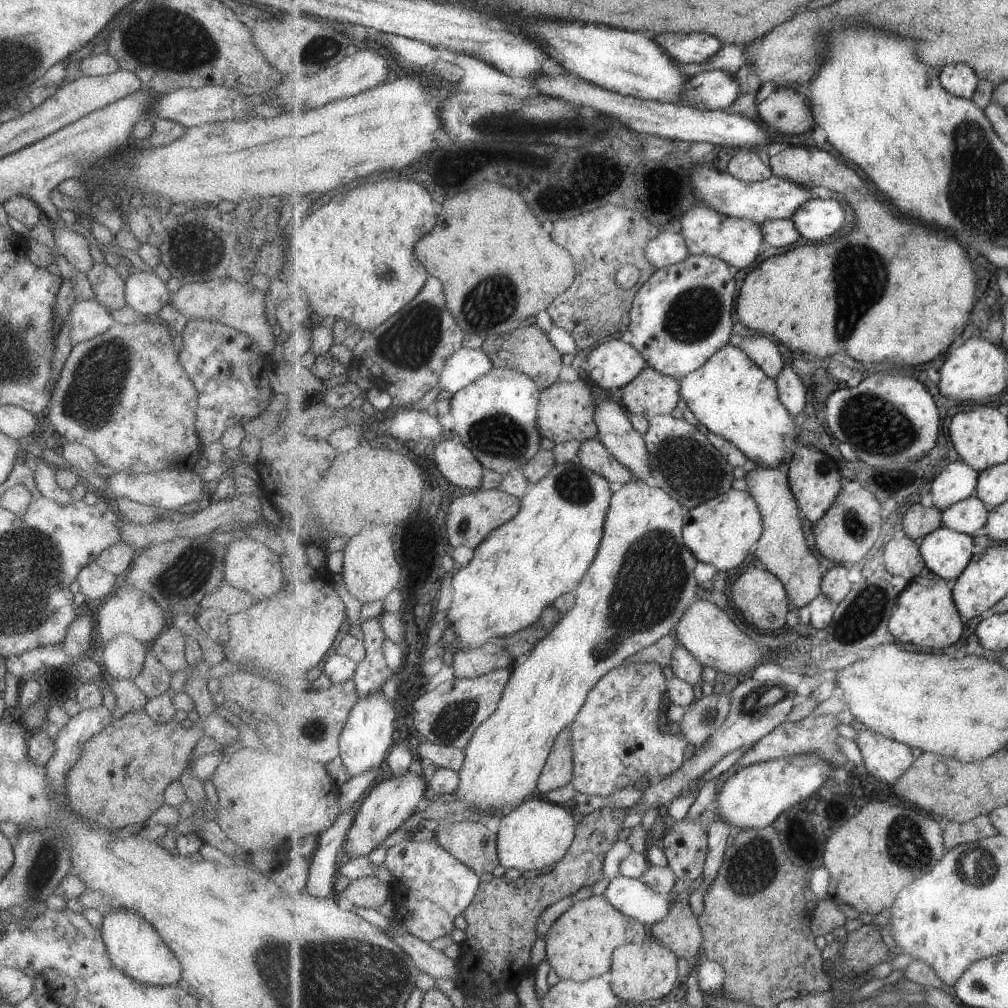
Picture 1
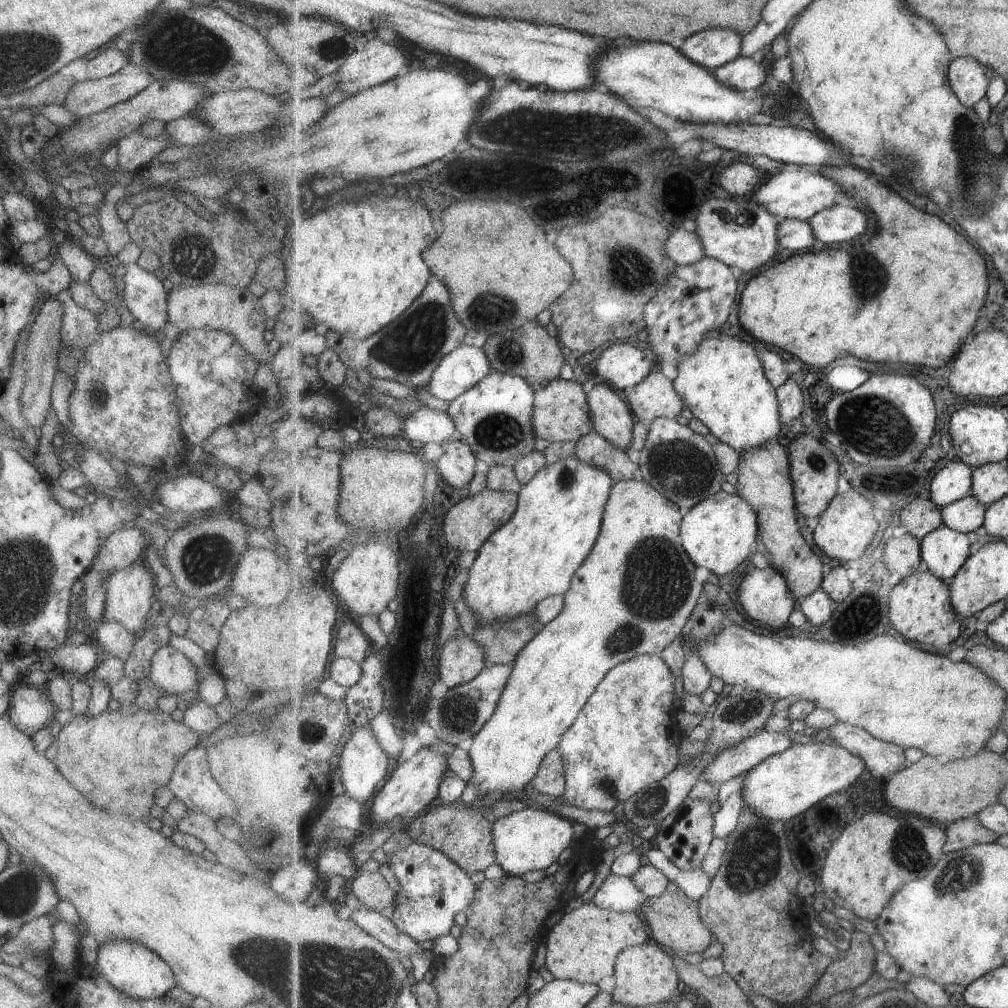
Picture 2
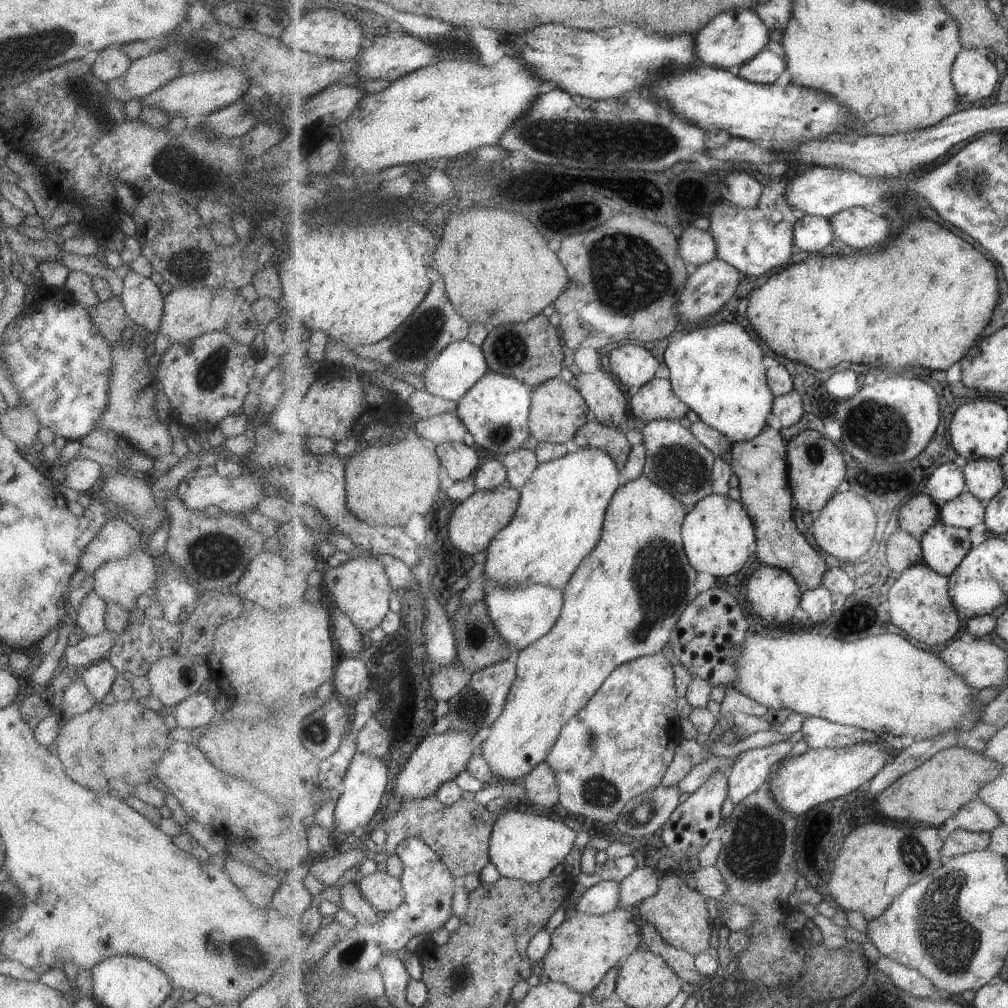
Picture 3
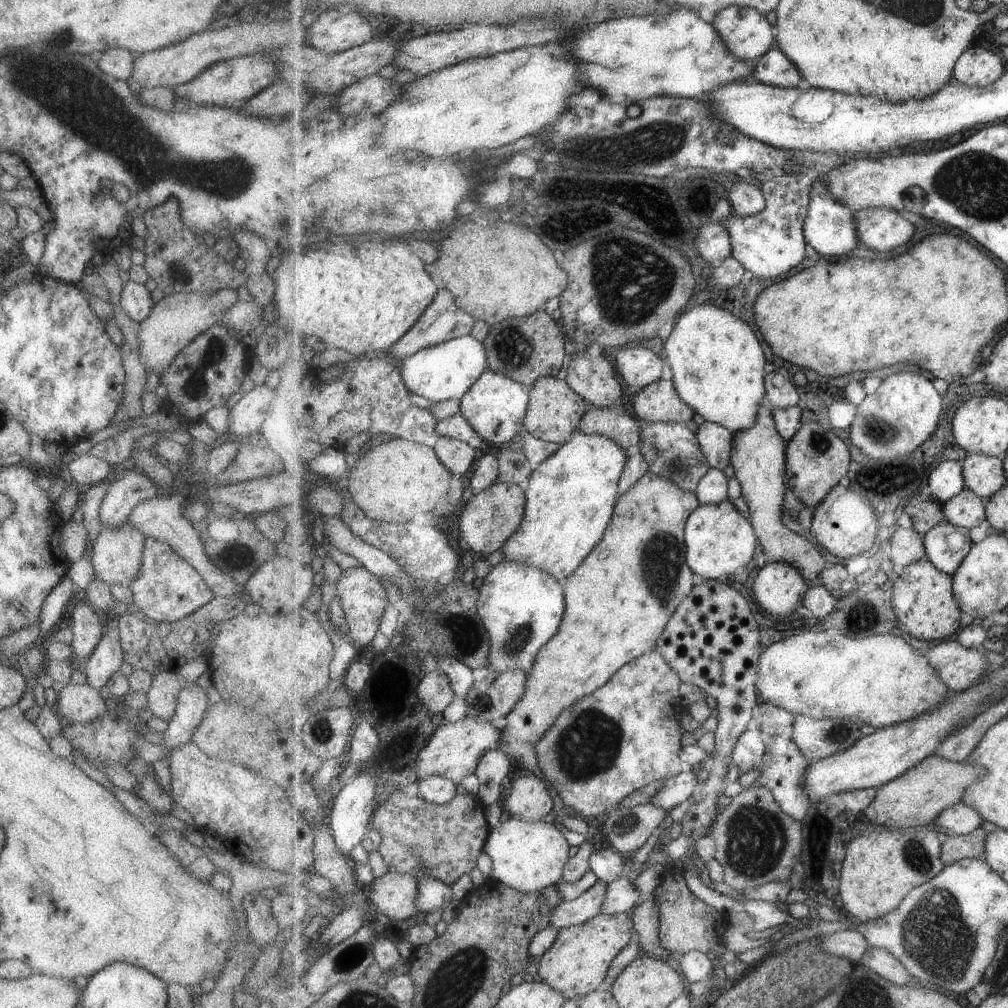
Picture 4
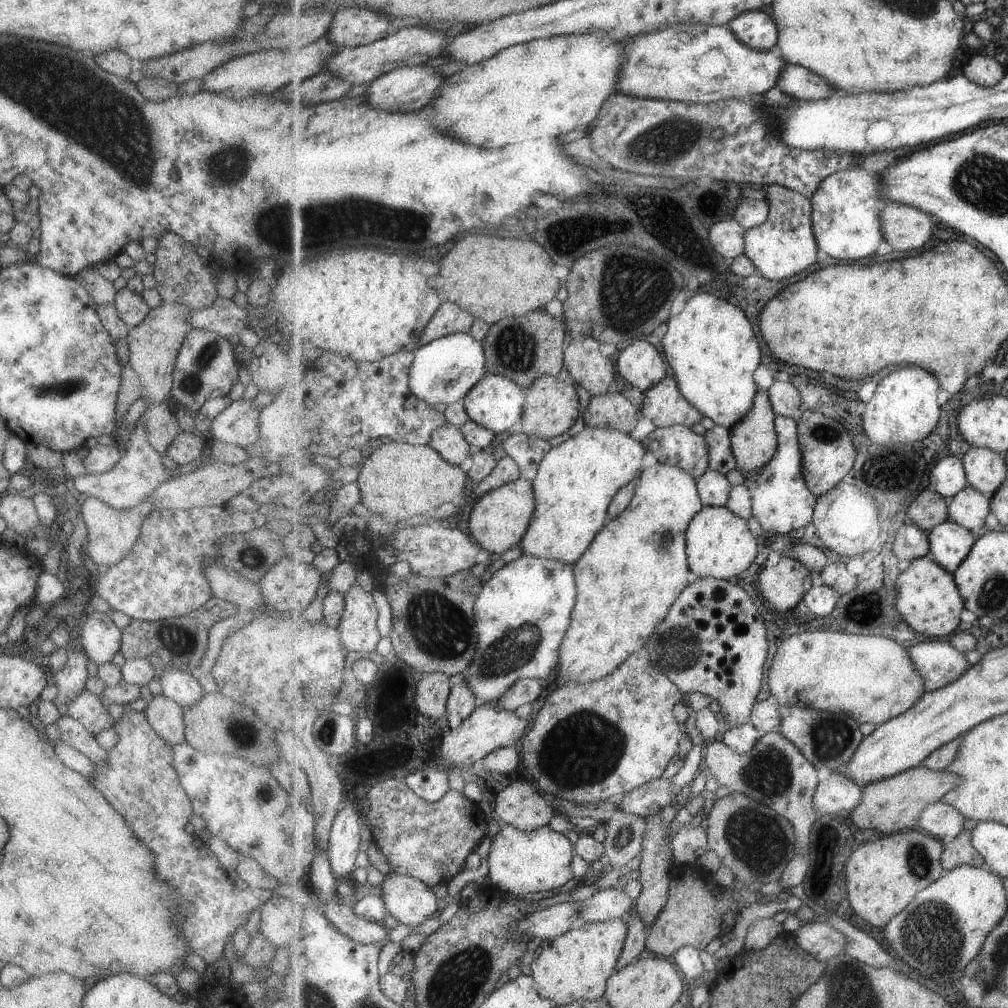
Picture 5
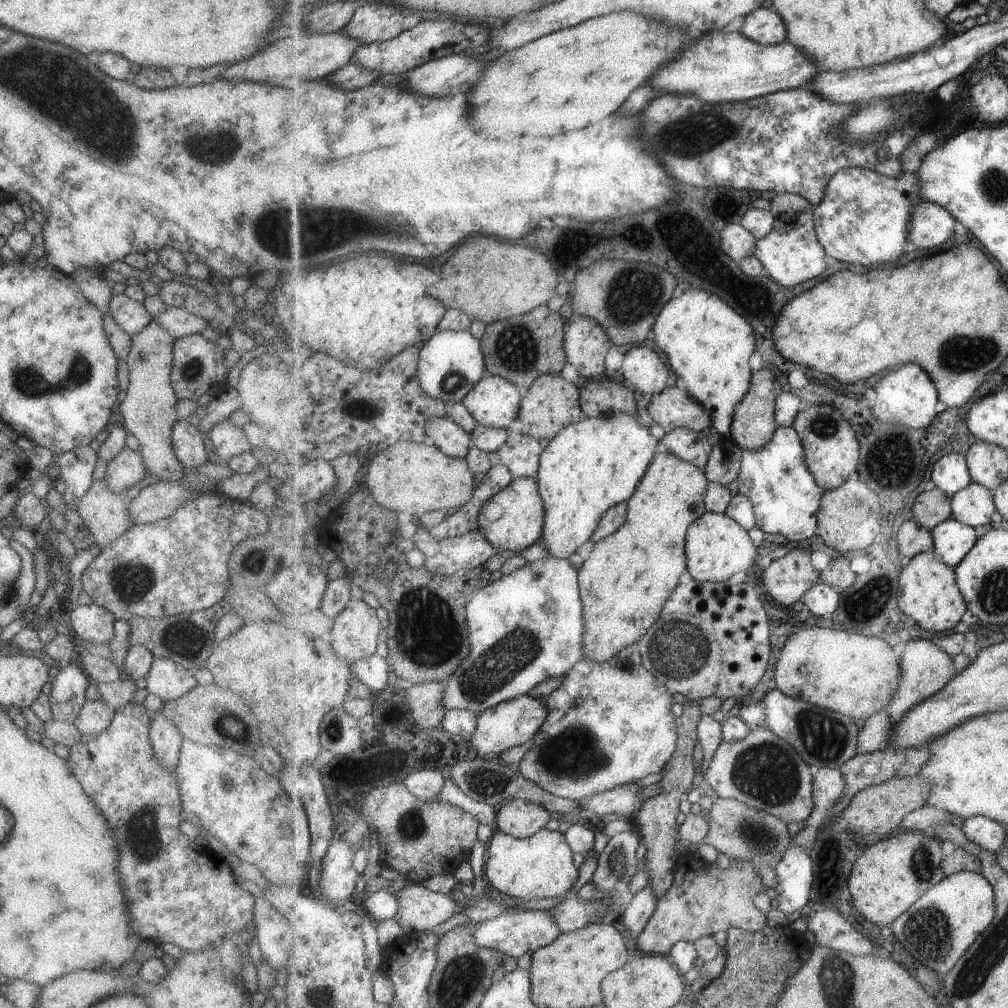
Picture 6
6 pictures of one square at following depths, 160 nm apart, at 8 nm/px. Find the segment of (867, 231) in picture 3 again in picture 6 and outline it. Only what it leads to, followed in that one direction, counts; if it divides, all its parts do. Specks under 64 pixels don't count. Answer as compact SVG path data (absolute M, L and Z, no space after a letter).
M921 201L914 208L913 220L910 222L910 246L923 250L933 250L953 236L957 219L939 203Z

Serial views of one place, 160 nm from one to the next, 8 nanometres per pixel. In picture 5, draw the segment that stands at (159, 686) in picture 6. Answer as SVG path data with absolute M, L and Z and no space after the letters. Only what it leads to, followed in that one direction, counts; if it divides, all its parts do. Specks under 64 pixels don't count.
M169 669L161 673L157 680L160 682L162 695L181 708L197 704L205 693L196 674L185 673L179 669Z

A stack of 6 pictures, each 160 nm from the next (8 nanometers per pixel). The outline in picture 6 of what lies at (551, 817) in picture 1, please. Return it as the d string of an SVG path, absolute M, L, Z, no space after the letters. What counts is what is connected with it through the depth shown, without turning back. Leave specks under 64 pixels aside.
M545 827L522 839L498 830L490 839L487 854L488 859L483 866L485 878L516 902L564 896L579 876L575 852L566 836Z

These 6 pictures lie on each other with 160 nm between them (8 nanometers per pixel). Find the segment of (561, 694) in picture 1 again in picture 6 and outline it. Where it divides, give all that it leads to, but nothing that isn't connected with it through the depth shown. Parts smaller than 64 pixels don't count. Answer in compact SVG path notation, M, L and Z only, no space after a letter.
M662 450L653 459L635 494L628 500L626 523L617 532L601 539L586 563L578 569L586 622L584 658L598 663L613 659L624 648L639 642L659 620L664 604L680 585L679 578L688 570L686 536L688 528L707 512L706 492L709 483L703 470L678 455Z

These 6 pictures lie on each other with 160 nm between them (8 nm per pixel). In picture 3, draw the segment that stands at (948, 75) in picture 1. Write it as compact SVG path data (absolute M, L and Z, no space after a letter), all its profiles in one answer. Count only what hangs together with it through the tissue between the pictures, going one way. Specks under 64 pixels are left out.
M963 49L959 53L952 75L960 100L973 105L995 94L1000 86L1001 74L997 64L987 58L985 51L977 49Z

